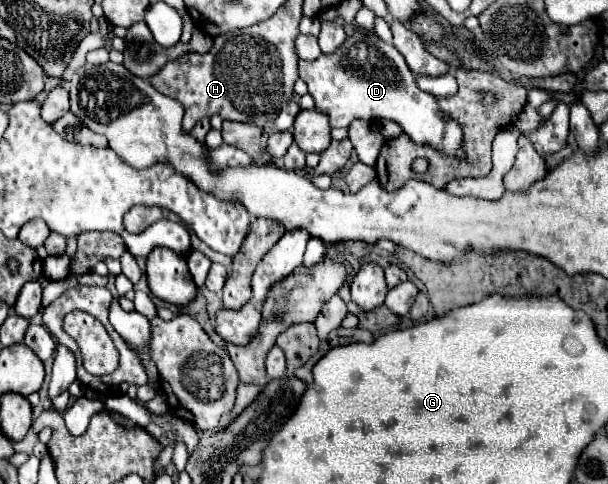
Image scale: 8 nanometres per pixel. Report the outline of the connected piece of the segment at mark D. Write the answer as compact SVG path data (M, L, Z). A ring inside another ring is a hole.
M374 32L352 34L342 42L342 46L336 52L320 54L312 62L300 60L298 70L300 70L300 78L308 84L308 92L316 102L316 110L324 112L330 118L332 128L348 128L352 120L378 122L380 118L384 118L384 120L396 122L412 142L426 144L426 146L442 152L444 156L450 156L450 158L454 156L456 160L466 160L466 152L462 146L464 134L462 134L462 128L458 126L458 122L440 110L436 96L418 88L416 76L408 68L404 56L392 44L380 40Z

